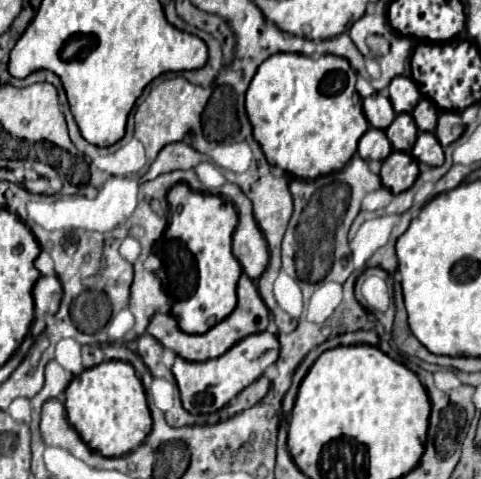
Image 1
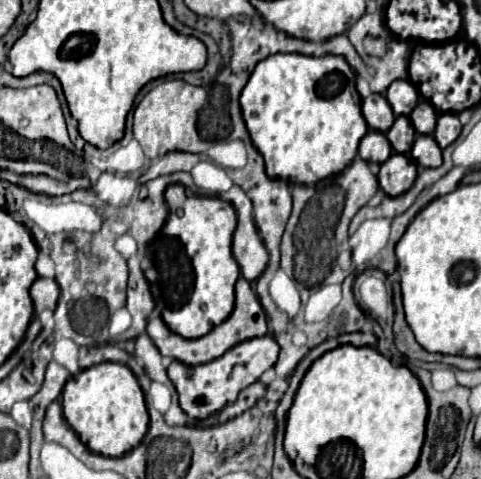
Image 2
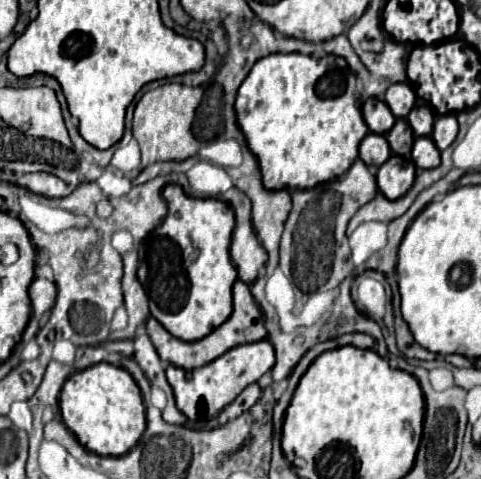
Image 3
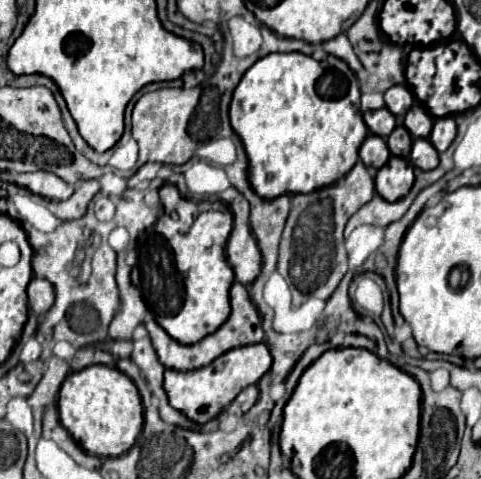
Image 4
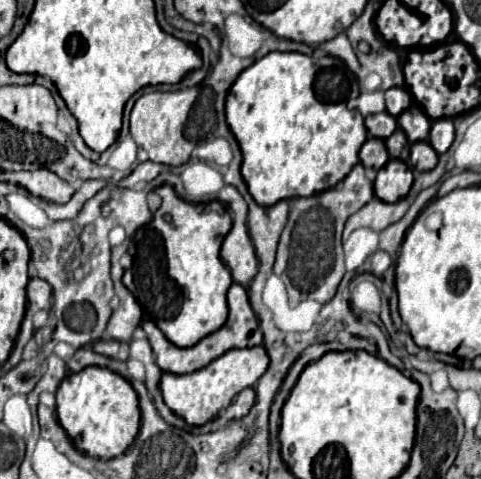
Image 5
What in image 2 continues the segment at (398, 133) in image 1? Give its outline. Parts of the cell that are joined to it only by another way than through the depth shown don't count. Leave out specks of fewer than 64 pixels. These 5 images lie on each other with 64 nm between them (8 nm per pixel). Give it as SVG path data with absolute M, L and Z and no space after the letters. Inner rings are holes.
M398 116L396 124L392 124L392 128L386 132L386 138L390 140L396 152L408 154L416 140L416 130L412 128L412 122L408 120L408 116Z

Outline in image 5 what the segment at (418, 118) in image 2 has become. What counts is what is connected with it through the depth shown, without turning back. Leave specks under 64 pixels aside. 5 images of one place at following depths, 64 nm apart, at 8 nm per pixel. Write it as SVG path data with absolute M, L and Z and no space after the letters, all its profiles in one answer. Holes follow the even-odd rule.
M412 106L406 112L402 112L398 116L398 124L402 126L402 130L406 132L410 142L418 142L418 140L426 140L428 138L428 128L430 128L430 120L426 114L422 114L424 110L420 106Z

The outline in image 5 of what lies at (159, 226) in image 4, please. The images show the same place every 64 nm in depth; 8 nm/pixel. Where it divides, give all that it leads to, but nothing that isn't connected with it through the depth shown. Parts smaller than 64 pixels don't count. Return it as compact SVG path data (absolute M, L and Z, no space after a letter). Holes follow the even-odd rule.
M170 184L158 186L156 194L162 198L162 206L154 214L152 222L142 226L132 238L130 254L134 256L134 264L130 270L126 270L124 284L140 302L144 314L154 320L154 324L166 334L166 338L176 346L186 348L222 328L228 318L226 292L232 284L232 274L220 258L220 246L224 236L232 228L232 216L220 200L212 200L206 204L190 204L182 200L180 196L176 196Z

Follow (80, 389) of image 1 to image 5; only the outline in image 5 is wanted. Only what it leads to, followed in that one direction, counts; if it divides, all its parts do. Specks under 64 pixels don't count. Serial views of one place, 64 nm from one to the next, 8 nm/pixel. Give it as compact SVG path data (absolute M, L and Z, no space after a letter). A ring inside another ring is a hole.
M88 366L80 372L70 372L62 380L56 392L56 412L74 446L92 458L108 460L124 454L140 428L136 390L124 376L100 366Z

